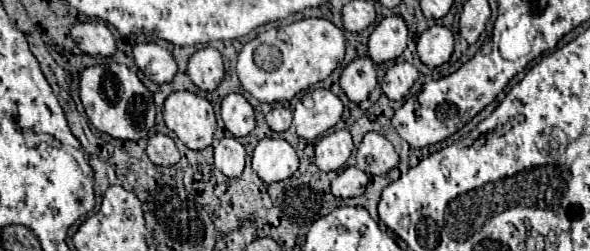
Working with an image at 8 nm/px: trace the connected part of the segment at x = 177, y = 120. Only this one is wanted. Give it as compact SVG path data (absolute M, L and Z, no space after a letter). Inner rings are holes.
M189 91L171 93L165 101L165 125L177 135L189 149L205 149L213 143L217 129L213 105Z

